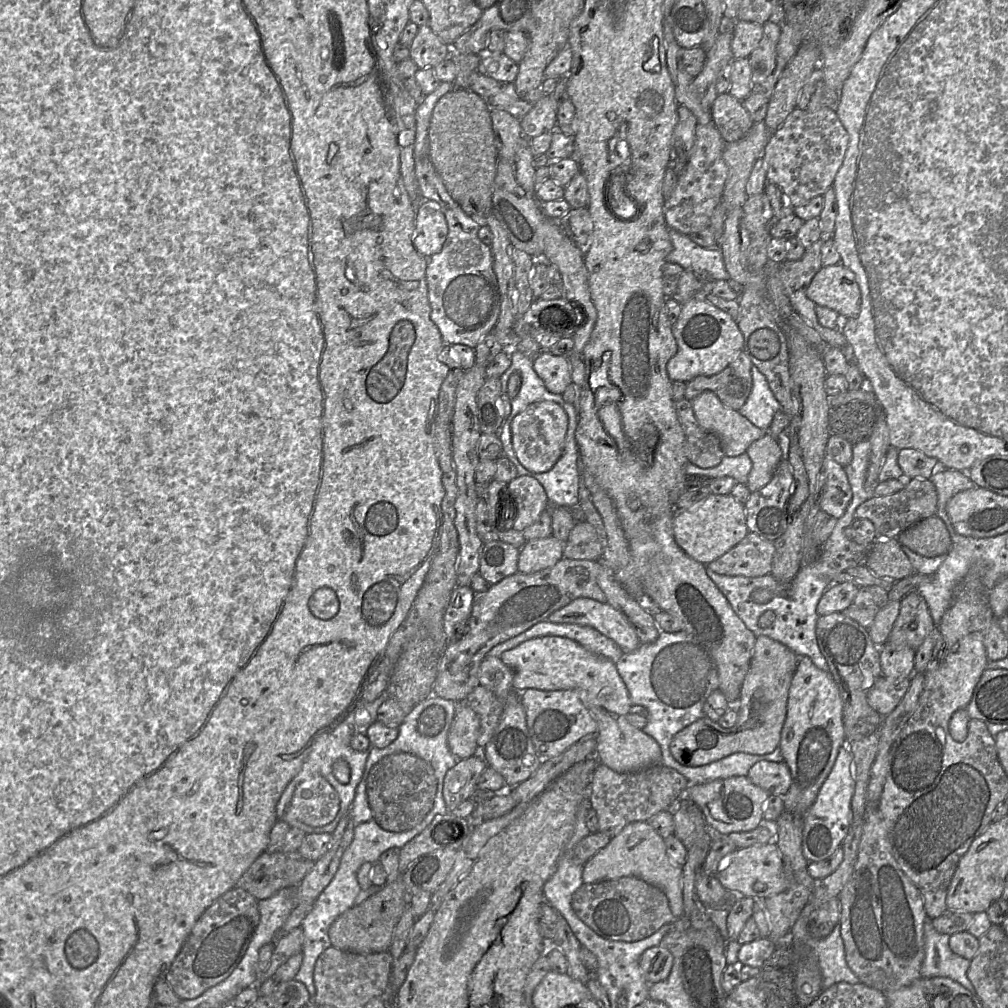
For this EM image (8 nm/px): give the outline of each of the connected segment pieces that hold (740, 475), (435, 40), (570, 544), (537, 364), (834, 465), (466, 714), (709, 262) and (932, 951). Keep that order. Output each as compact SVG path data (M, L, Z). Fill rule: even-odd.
M746 453L738 456L724 456L721 463L712 468L700 468L687 463L685 473L687 477L701 476L709 479L722 477L734 478L739 484L746 485L752 462Z
M428 26L418 28L409 52L418 69L434 68L453 55L451 47L444 44Z
M577 521L565 544L563 558L600 561L603 543L595 528L586 521Z
M542 351L533 359L533 369L551 394L562 395L571 383L570 364L565 356Z
M825 455L824 471L826 484L820 501L820 511L840 518L852 500L853 492L842 465Z
M465 701L457 702L447 737L451 752L460 759L477 754L479 730L480 720L478 715Z
M669 229L669 236L672 250L667 255L666 262L676 263L702 279L725 281L730 279L718 246L703 248L694 243L689 236L674 229Z
M927 919L924 925L925 957L920 977L947 977L976 995L976 990L967 976L971 960L958 956L950 949L951 935L938 932L932 920Z

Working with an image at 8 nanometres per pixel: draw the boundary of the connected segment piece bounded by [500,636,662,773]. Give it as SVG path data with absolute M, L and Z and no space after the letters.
M559 636L527 640L503 652L500 659L513 671L512 685L516 692L521 693L529 688L543 691L577 690L579 692L581 701L597 721L595 757L599 763L605 764L619 773L635 772L655 764L661 764L662 753L657 741L642 729L632 726L626 719L627 714L630 713L632 702L627 687L618 673L616 663L588 651L571 639Z

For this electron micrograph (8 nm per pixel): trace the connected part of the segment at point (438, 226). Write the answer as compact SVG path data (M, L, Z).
M432 200L418 201L412 237L414 248L429 258L441 251L447 233L447 221L440 206Z

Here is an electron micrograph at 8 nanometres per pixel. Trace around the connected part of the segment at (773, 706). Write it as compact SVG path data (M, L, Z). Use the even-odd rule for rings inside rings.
M767 636L757 637L750 667L736 704L736 724L724 728L717 721L702 717L674 736L670 744L674 759L682 765L698 767L738 752L755 755L773 752L779 746L787 715L789 689L798 660L799 657L782 643Z

